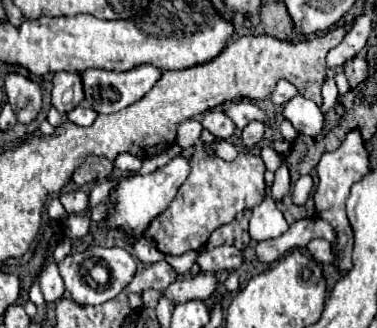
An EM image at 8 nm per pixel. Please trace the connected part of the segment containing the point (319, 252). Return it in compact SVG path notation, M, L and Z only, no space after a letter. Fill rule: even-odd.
M311 239L307 243L307 251L311 253L311 257L323 265L333 263L333 253L331 253L331 243L327 243L325 239Z

